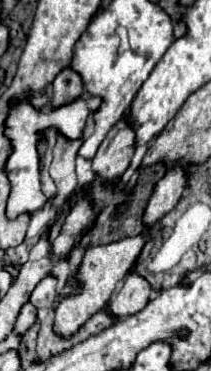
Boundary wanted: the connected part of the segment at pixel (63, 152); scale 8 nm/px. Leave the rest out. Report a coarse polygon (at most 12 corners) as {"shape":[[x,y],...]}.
{"shape":[[87,121],[79,139],[57,133],[49,175],[57,185],[51,207],[63,205],[77,189],[75,155],[93,133]]}

